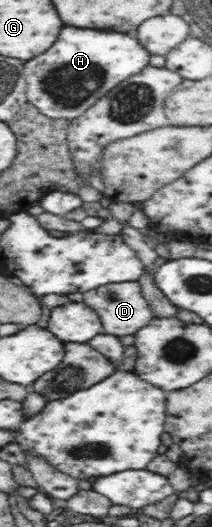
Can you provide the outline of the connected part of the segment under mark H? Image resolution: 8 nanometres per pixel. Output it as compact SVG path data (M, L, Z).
M65 26L45 54L24 61L26 97L48 120L70 122L125 78L140 73L149 65L149 57L144 46L129 34Z

